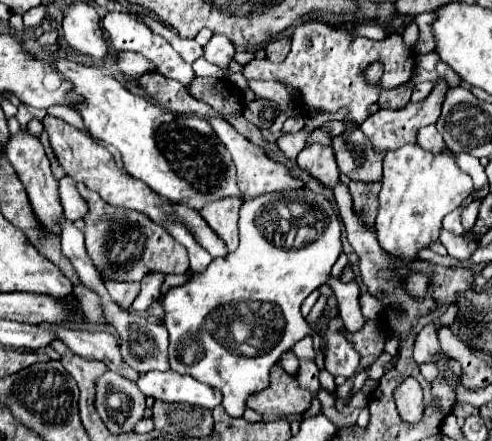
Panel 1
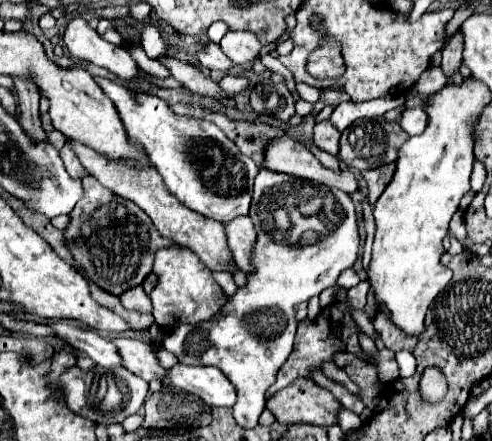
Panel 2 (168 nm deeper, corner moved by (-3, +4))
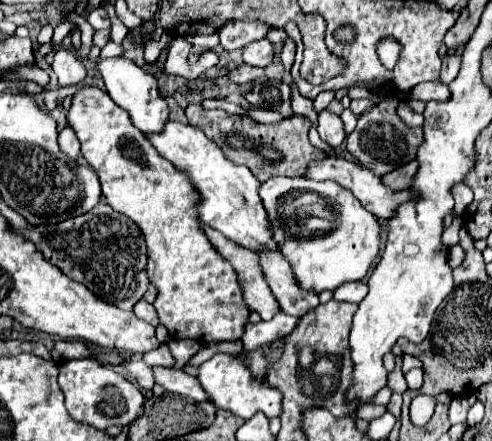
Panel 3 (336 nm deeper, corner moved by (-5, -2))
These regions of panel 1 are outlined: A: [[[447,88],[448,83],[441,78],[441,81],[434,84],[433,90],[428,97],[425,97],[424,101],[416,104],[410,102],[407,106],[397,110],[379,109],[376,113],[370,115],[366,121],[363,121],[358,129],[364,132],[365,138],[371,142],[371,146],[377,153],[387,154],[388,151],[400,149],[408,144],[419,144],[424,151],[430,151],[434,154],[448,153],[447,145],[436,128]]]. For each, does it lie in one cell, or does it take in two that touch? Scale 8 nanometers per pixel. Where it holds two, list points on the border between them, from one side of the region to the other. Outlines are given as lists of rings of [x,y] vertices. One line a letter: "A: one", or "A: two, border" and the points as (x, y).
A: two, border (435, 124), (431, 123), (422, 126), (417, 131), (416, 143)

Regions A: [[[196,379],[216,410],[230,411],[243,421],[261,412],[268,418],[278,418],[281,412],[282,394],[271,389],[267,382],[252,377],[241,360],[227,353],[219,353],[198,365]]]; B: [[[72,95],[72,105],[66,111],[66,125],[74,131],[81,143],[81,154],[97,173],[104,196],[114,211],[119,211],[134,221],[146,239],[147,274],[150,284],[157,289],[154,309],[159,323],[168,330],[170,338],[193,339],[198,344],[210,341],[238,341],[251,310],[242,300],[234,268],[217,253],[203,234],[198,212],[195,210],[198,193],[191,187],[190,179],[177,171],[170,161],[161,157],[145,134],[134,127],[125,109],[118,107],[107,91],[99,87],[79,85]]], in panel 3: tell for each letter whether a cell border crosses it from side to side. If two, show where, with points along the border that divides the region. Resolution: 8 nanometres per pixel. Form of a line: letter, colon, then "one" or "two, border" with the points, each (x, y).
A: one
B: one

